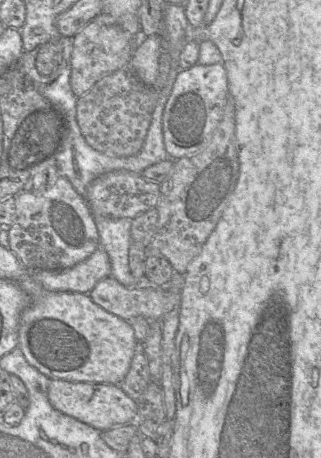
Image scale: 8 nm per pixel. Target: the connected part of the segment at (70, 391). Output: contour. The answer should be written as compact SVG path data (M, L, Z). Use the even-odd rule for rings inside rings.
M49 379L48 399L57 411L87 424L99 432L136 423L138 405L118 385L74 383Z

